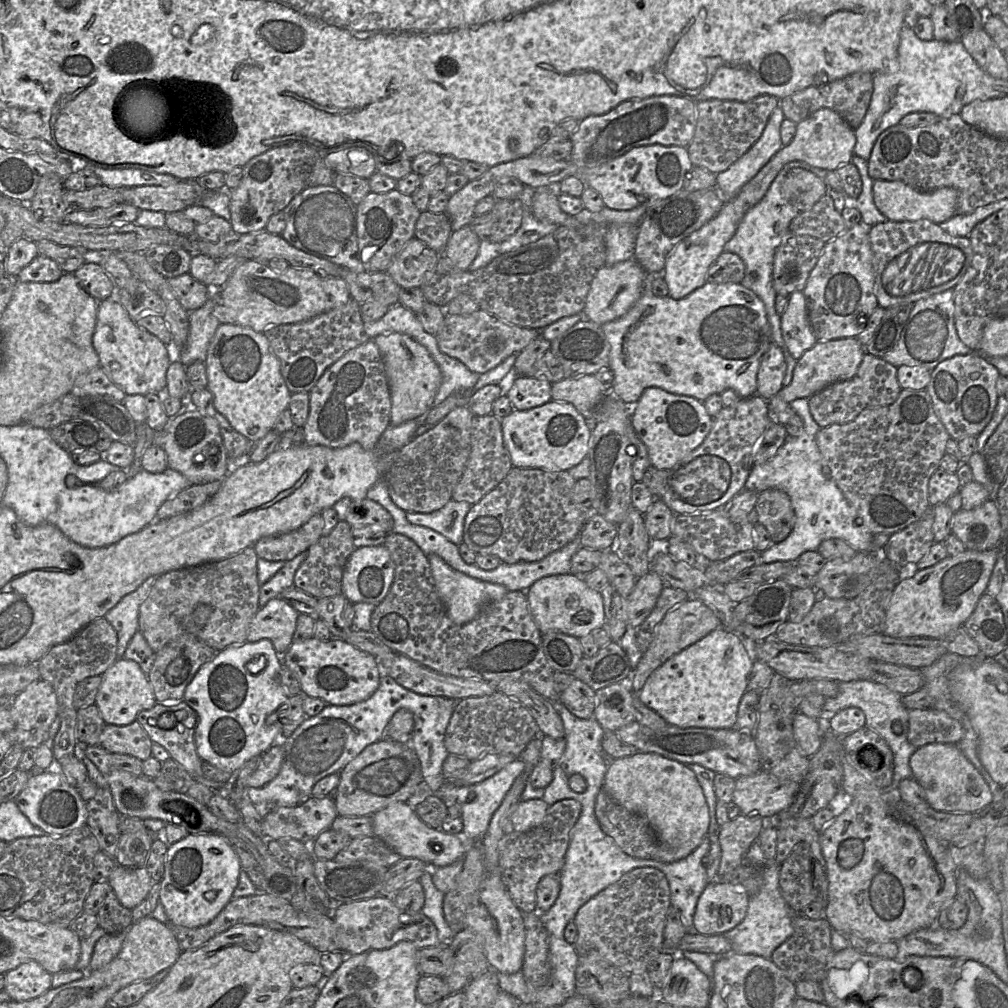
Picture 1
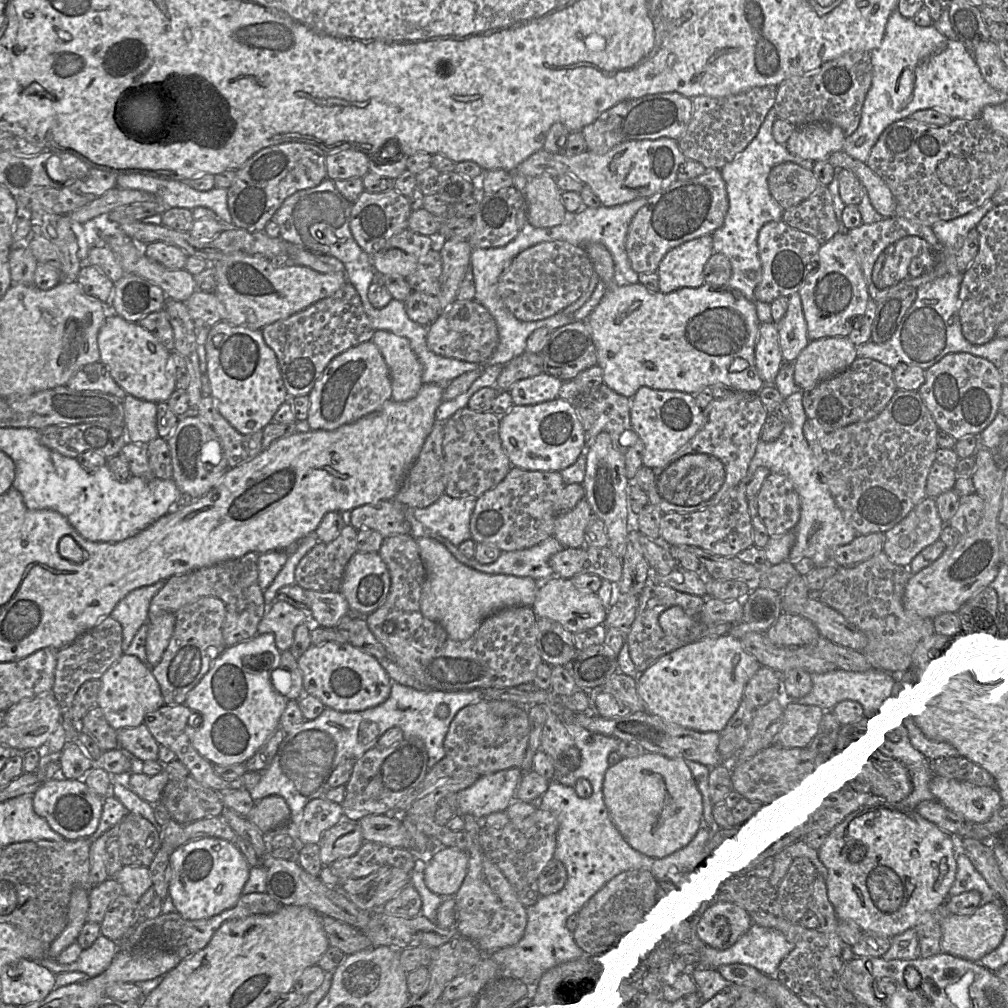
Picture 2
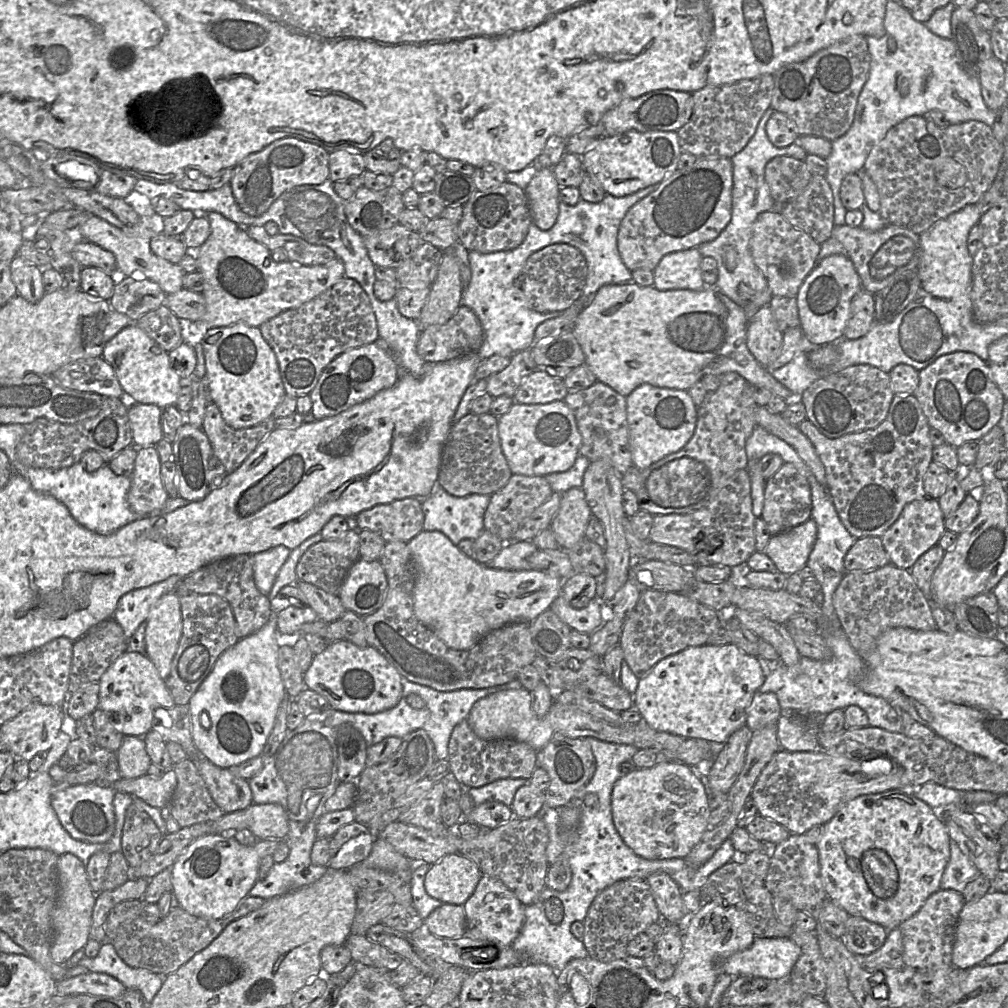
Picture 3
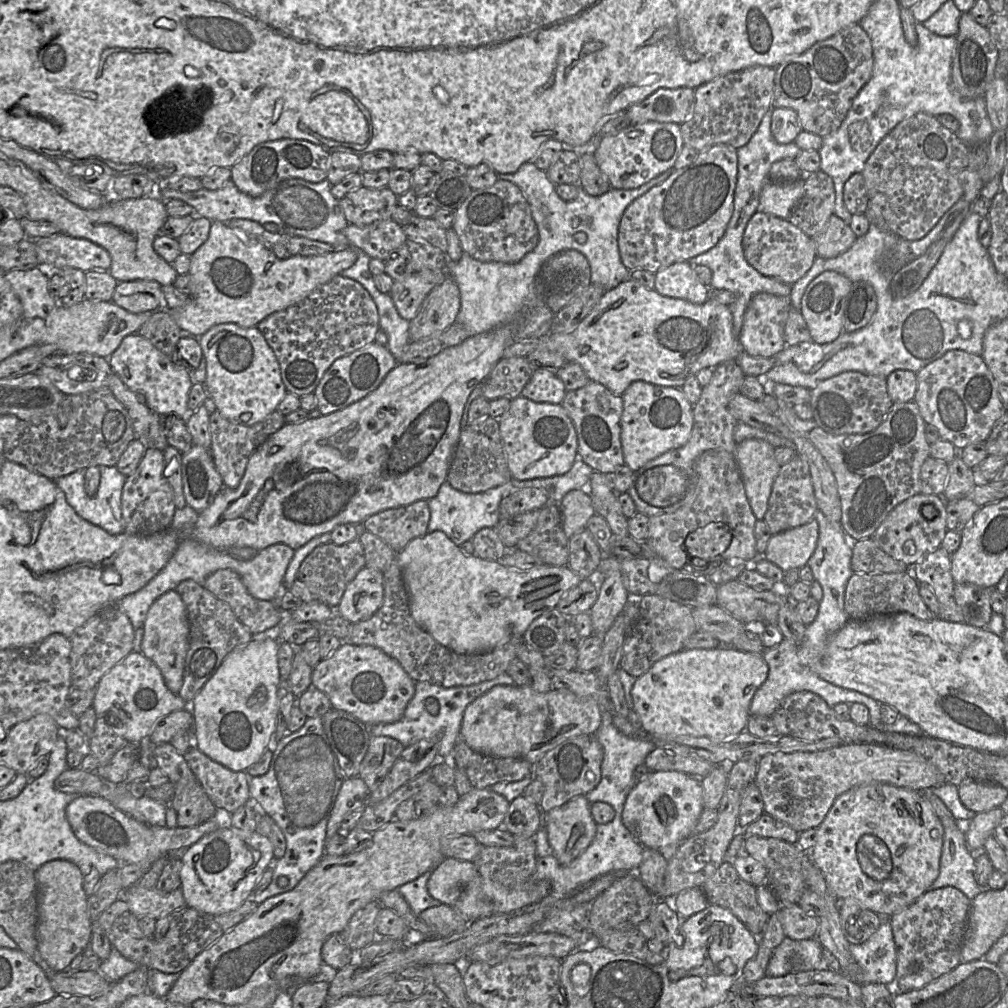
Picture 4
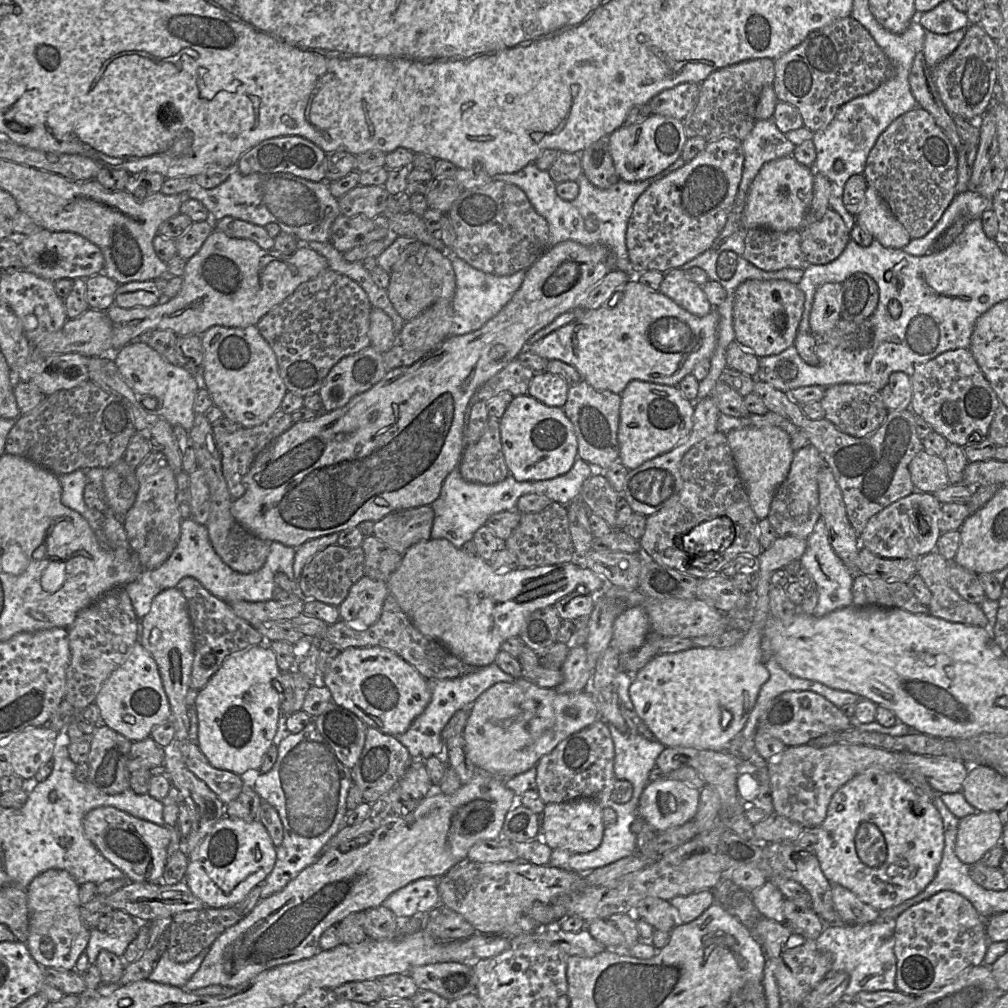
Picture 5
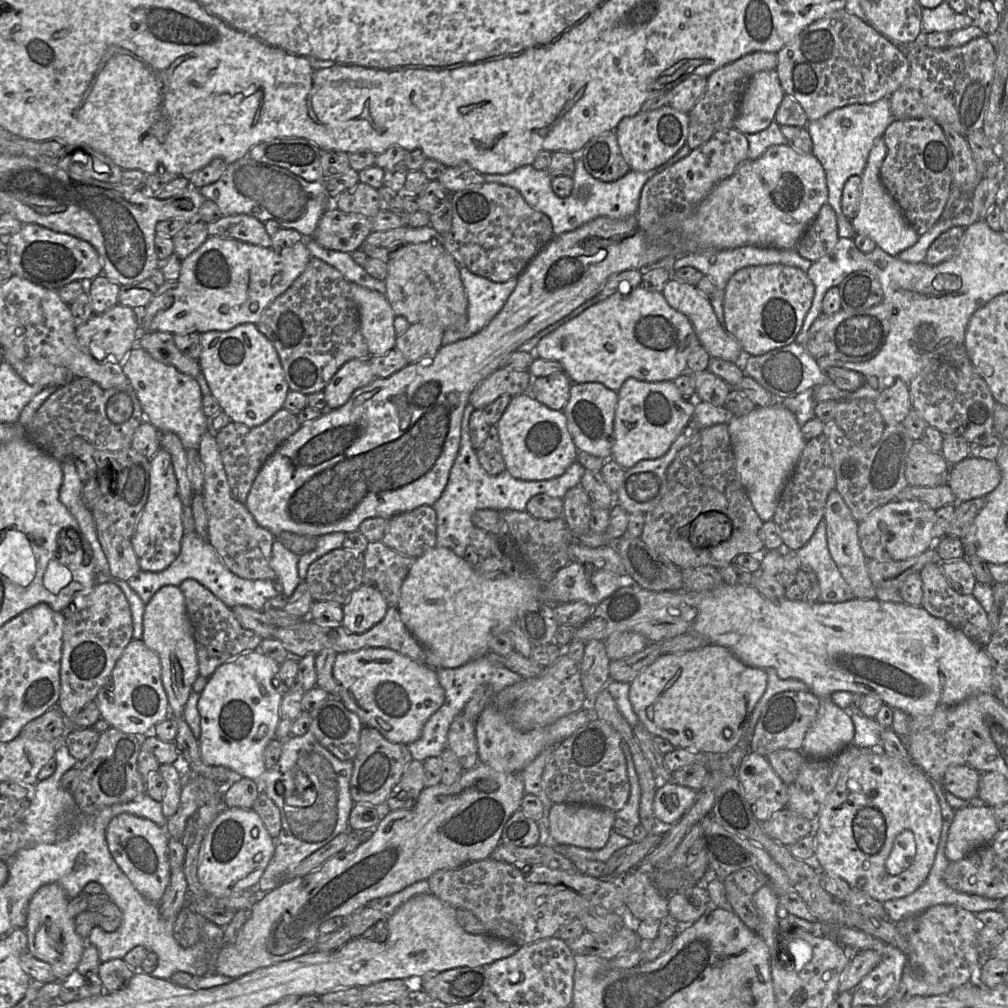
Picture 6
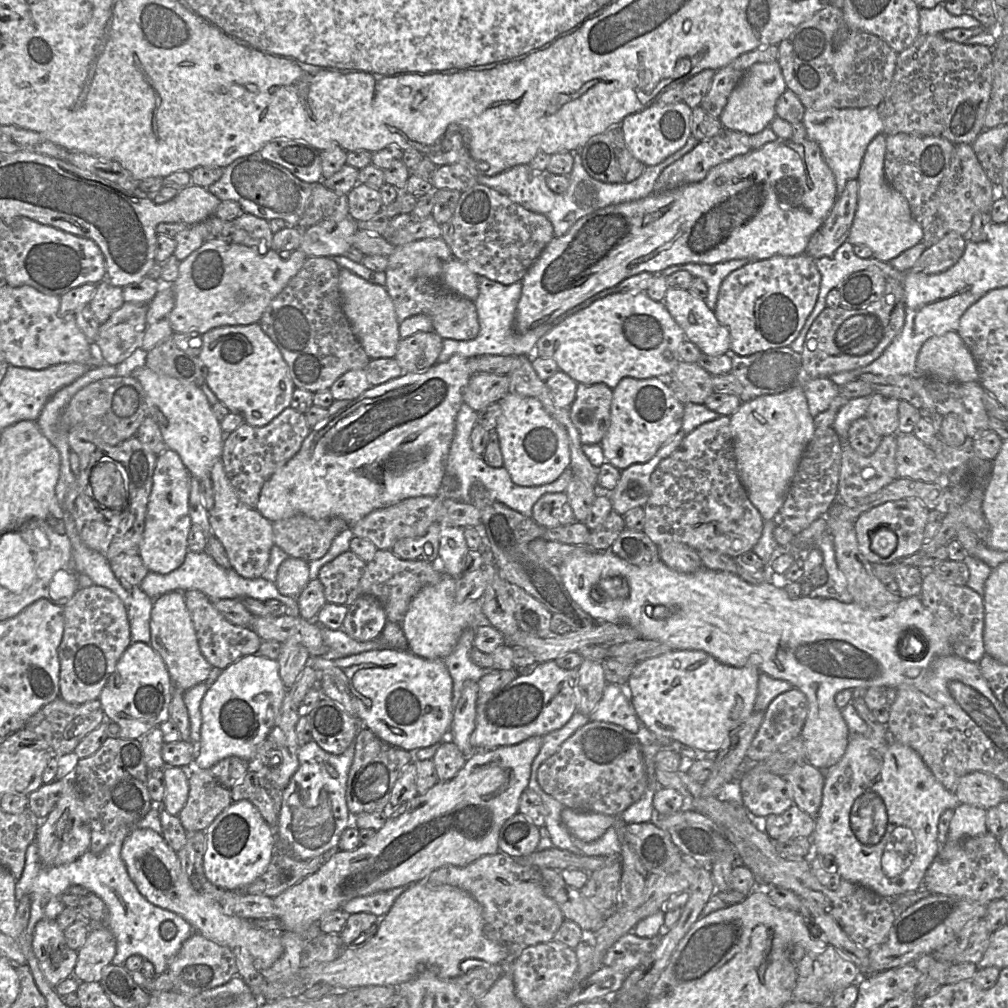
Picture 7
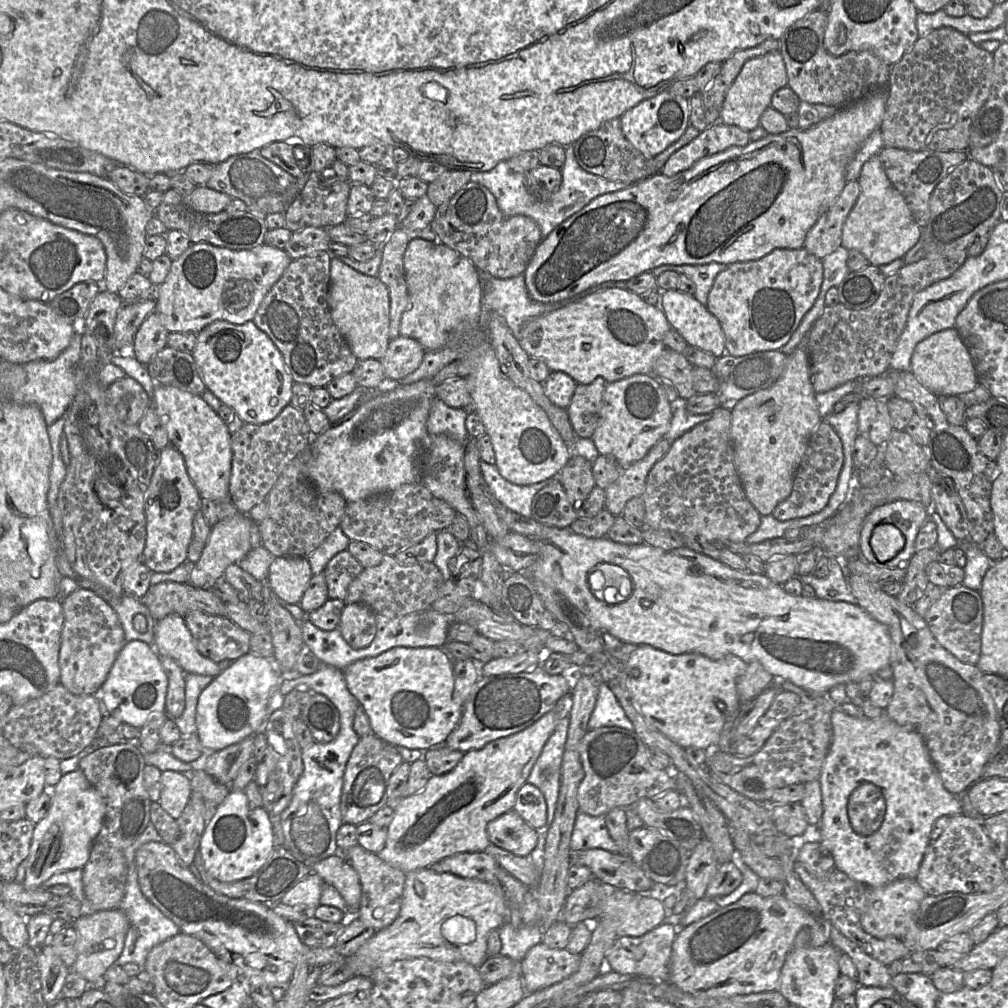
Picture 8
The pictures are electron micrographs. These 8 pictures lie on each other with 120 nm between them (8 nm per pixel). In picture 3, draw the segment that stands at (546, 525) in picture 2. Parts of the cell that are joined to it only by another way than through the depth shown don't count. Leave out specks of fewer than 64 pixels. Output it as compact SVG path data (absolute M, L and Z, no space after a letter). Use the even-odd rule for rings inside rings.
M512 474L507 484L493 493L484 514L484 531L488 531L504 543L513 541L521 522L553 493L545 476L525 476Z

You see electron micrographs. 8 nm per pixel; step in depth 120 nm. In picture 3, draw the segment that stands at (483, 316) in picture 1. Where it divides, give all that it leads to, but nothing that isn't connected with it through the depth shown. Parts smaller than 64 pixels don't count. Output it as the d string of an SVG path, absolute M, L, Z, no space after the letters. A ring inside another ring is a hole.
M460 305L446 323L422 328L416 350L427 364L435 364L477 352L483 340L478 317Z

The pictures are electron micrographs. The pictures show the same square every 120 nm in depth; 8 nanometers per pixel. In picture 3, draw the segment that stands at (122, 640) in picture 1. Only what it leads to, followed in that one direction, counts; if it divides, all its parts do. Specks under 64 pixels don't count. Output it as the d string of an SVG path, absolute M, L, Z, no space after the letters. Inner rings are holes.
M172 575L150 586L134 589L119 599L112 618L121 625L126 638L133 636L139 625L147 621L151 607L164 594L175 591L182 579Z

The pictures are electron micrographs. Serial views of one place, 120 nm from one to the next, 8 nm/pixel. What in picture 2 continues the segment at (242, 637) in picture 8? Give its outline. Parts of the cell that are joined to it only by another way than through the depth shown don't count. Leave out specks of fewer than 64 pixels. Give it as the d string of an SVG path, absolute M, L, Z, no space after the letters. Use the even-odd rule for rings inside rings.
M204 596L180 608L169 644L152 673L159 683L165 705L184 704L188 693L209 671L214 661L227 648L222 635L225 604L212 596Z

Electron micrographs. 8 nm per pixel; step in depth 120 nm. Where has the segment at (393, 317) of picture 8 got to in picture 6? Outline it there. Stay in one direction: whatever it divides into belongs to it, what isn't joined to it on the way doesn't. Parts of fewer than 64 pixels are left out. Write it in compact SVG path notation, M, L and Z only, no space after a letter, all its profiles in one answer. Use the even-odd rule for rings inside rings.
M439 243L406 244L388 262L385 279L386 298L395 316L405 318L410 324L422 323L447 329L463 329L467 323L467 297L461 280L459 265Z

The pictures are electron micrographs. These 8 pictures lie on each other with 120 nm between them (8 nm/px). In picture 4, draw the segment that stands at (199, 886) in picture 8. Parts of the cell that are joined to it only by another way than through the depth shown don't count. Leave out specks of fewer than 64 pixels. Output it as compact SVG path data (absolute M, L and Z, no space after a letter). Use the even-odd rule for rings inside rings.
M98 795L78 796L67 806L66 816L80 841L114 857L119 863L137 864L145 871L160 857L183 852L205 835L220 827L229 827L223 823L219 810L215 817L197 826L169 828L149 825L134 819Z

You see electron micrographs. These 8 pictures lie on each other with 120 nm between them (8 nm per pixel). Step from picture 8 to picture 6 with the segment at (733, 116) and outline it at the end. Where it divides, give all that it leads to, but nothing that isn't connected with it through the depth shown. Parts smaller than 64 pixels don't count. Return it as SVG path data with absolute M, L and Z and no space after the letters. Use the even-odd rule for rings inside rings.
M776 69L754 74L741 98L733 128L744 135L766 129L784 95Z

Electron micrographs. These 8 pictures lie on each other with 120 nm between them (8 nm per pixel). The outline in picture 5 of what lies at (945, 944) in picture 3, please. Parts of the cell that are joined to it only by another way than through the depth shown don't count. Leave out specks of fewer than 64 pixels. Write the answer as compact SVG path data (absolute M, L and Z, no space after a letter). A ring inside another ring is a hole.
M944 890L909 907L892 923L897 959L897 990L913 996L933 992L968 967L983 964L990 943L986 919L957 892Z

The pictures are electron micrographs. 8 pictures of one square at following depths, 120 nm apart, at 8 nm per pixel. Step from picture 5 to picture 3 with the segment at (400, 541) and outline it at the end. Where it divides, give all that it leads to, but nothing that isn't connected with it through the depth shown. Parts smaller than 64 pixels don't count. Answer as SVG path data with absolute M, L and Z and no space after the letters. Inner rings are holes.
M407 497L388 504L378 504L356 515L358 530L370 530L386 542L409 542L423 530L421 499Z

